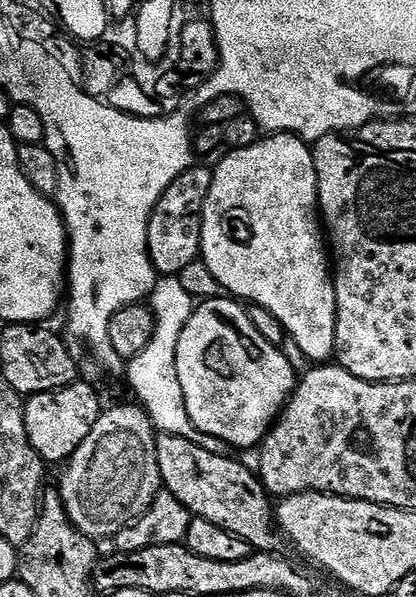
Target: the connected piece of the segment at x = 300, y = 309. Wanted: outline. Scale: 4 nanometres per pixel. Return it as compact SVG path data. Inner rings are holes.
M274 132L266 135L260 140L256 140L251 146L247 146L243 150L229 150L224 153L226 156L222 158L218 164L215 164L213 168L213 181L211 182L211 190L207 194L207 202L205 203L205 209L203 210L203 218L201 219L201 255L200 259L205 260L205 268L226 288L230 297L236 298L241 302L248 302L249 304L258 304L261 308L265 308L267 311L276 318L276 320L285 327L285 335L290 341L294 340L297 343L297 348L306 356L307 359L313 360L309 362L325 362L334 355L335 352L335 326L337 325L337 299L335 298L335 286L333 285L333 272L331 271L331 256L327 251L327 240L323 235L323 221L319 215L319 205L317 203L317 175L315 174L315 162L313 161L312 147L306 141L299 139L298 136L294 136L291 132Z

